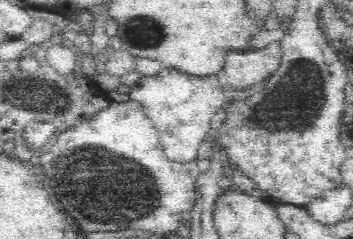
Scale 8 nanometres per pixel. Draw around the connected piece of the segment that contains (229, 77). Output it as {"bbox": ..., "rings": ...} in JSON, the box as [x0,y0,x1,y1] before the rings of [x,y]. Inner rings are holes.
{"bbox":[221,42,281,91],"rings":[[[279,42],[266,44],[261,51],[230,52],[221,76],[228,87],[243,91],[268,79],[281,64],[281,55]]]}

